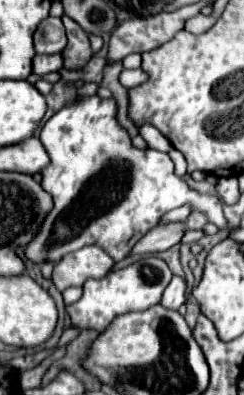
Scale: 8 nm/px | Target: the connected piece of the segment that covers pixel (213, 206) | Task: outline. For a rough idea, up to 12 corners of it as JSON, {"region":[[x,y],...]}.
{"region":[[114,99],[40,131],[54,199],[24,247],[58,263],[86,245],[124,259],[190,205],[226,227],[168,153],[134,149]]}

